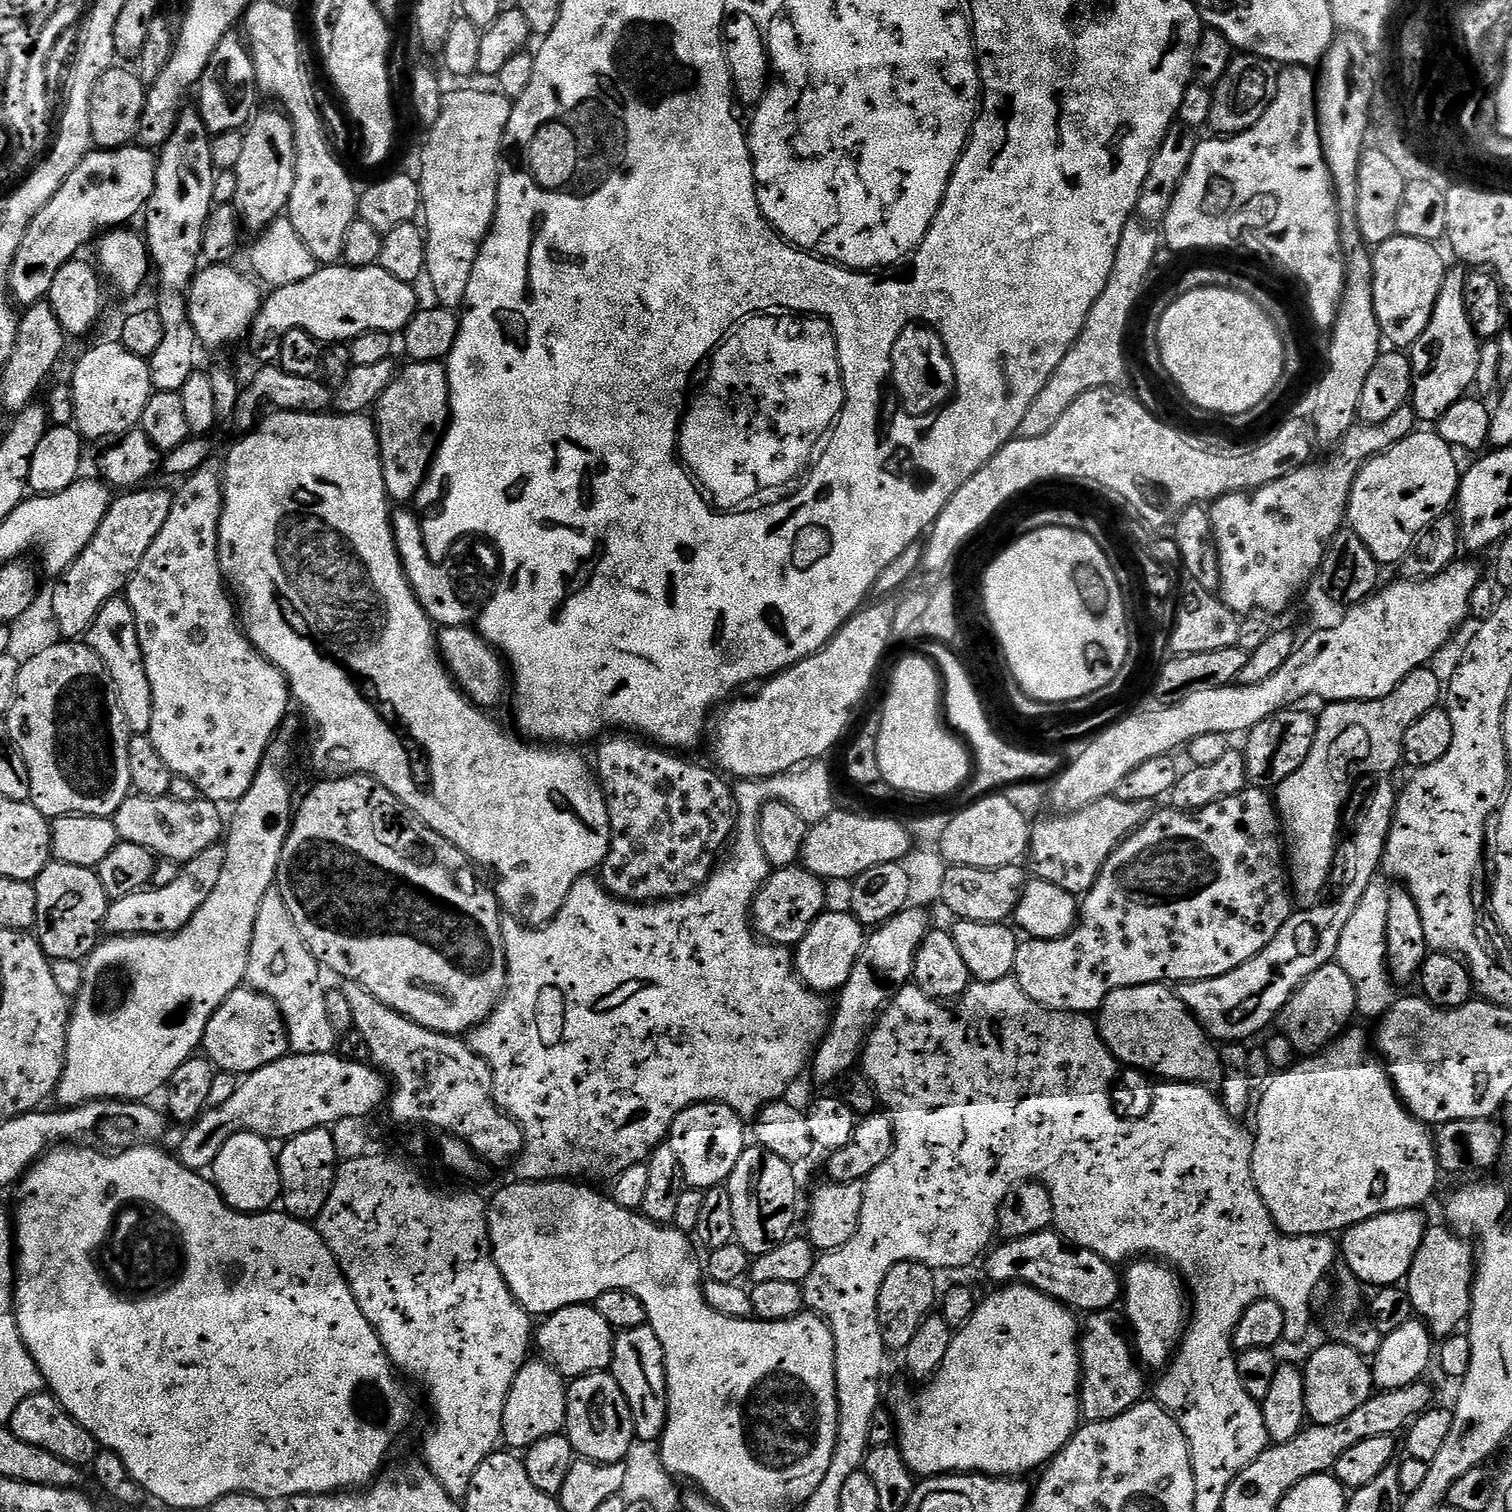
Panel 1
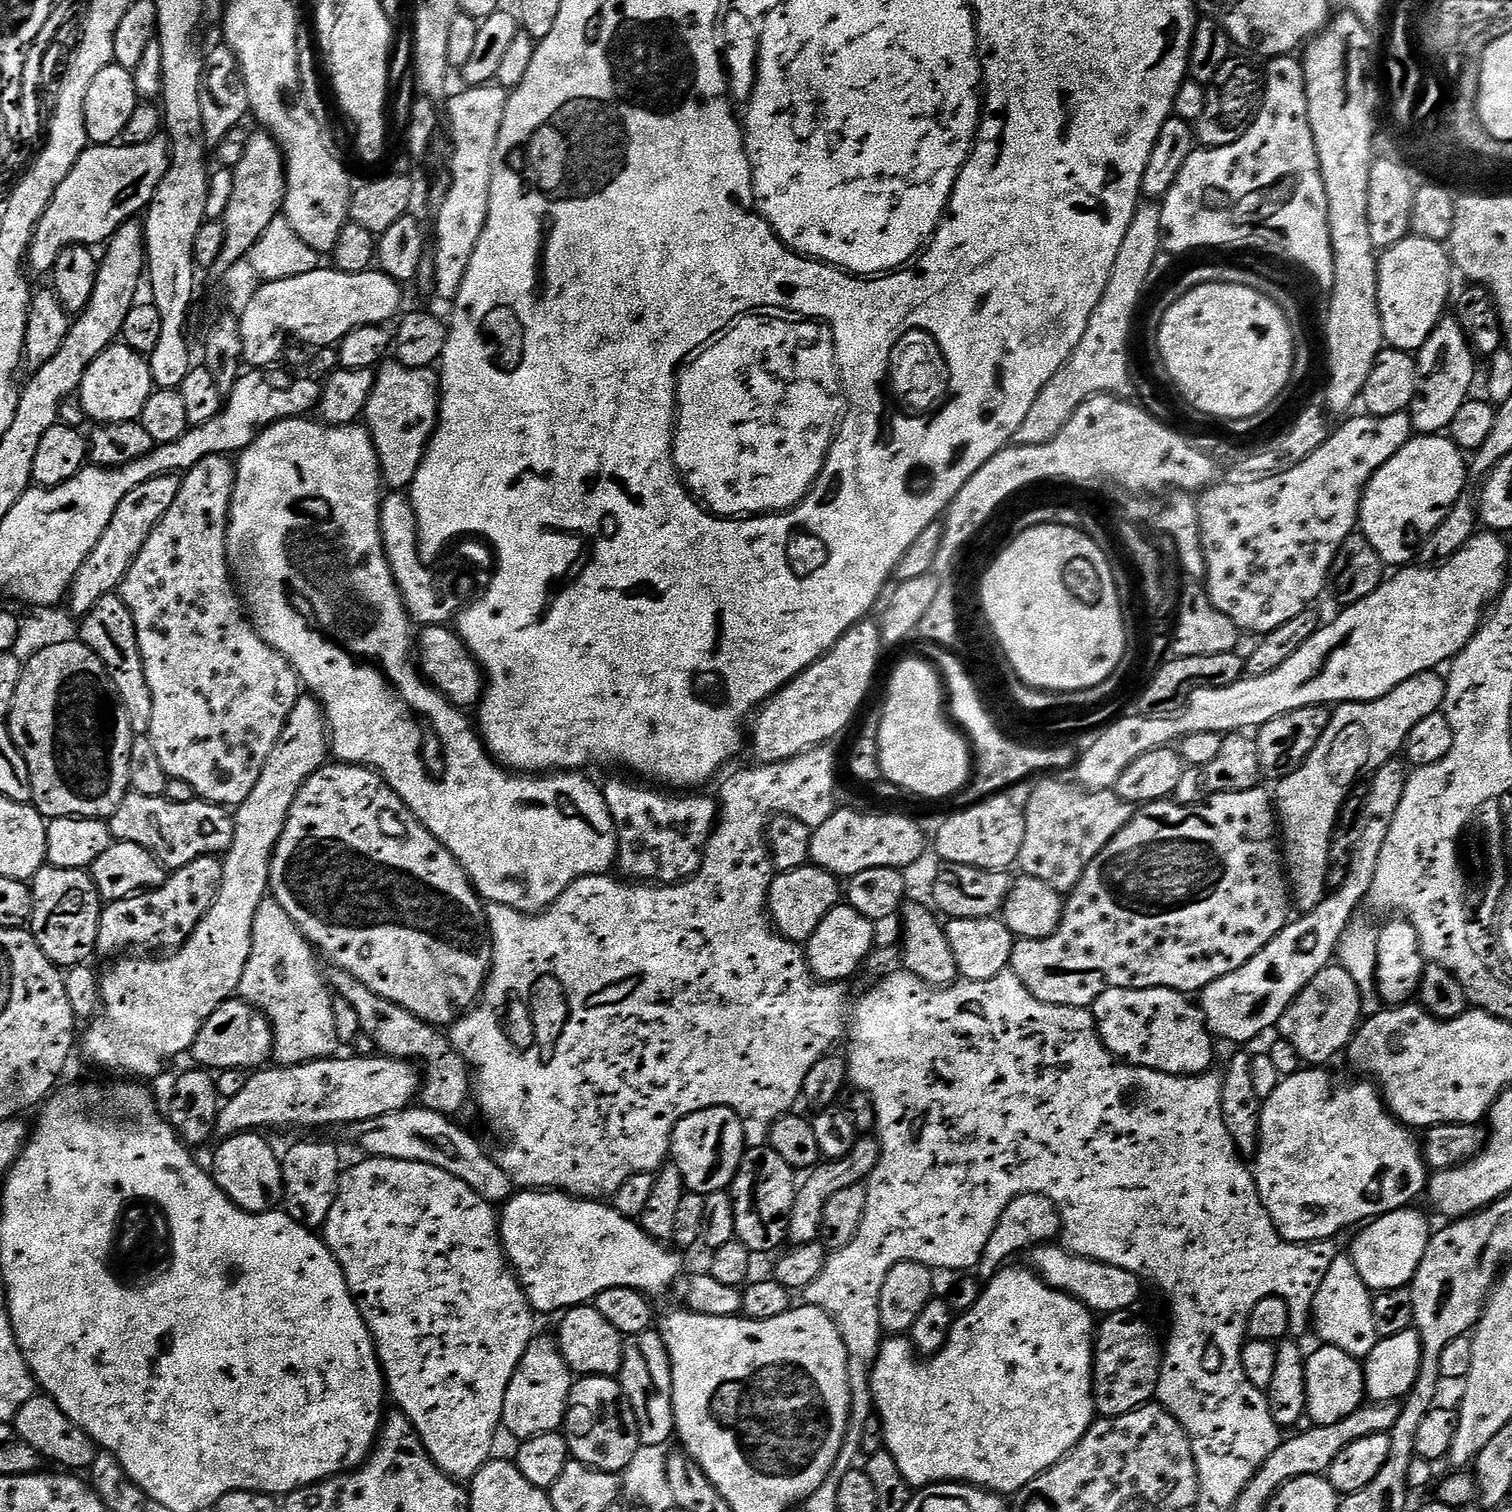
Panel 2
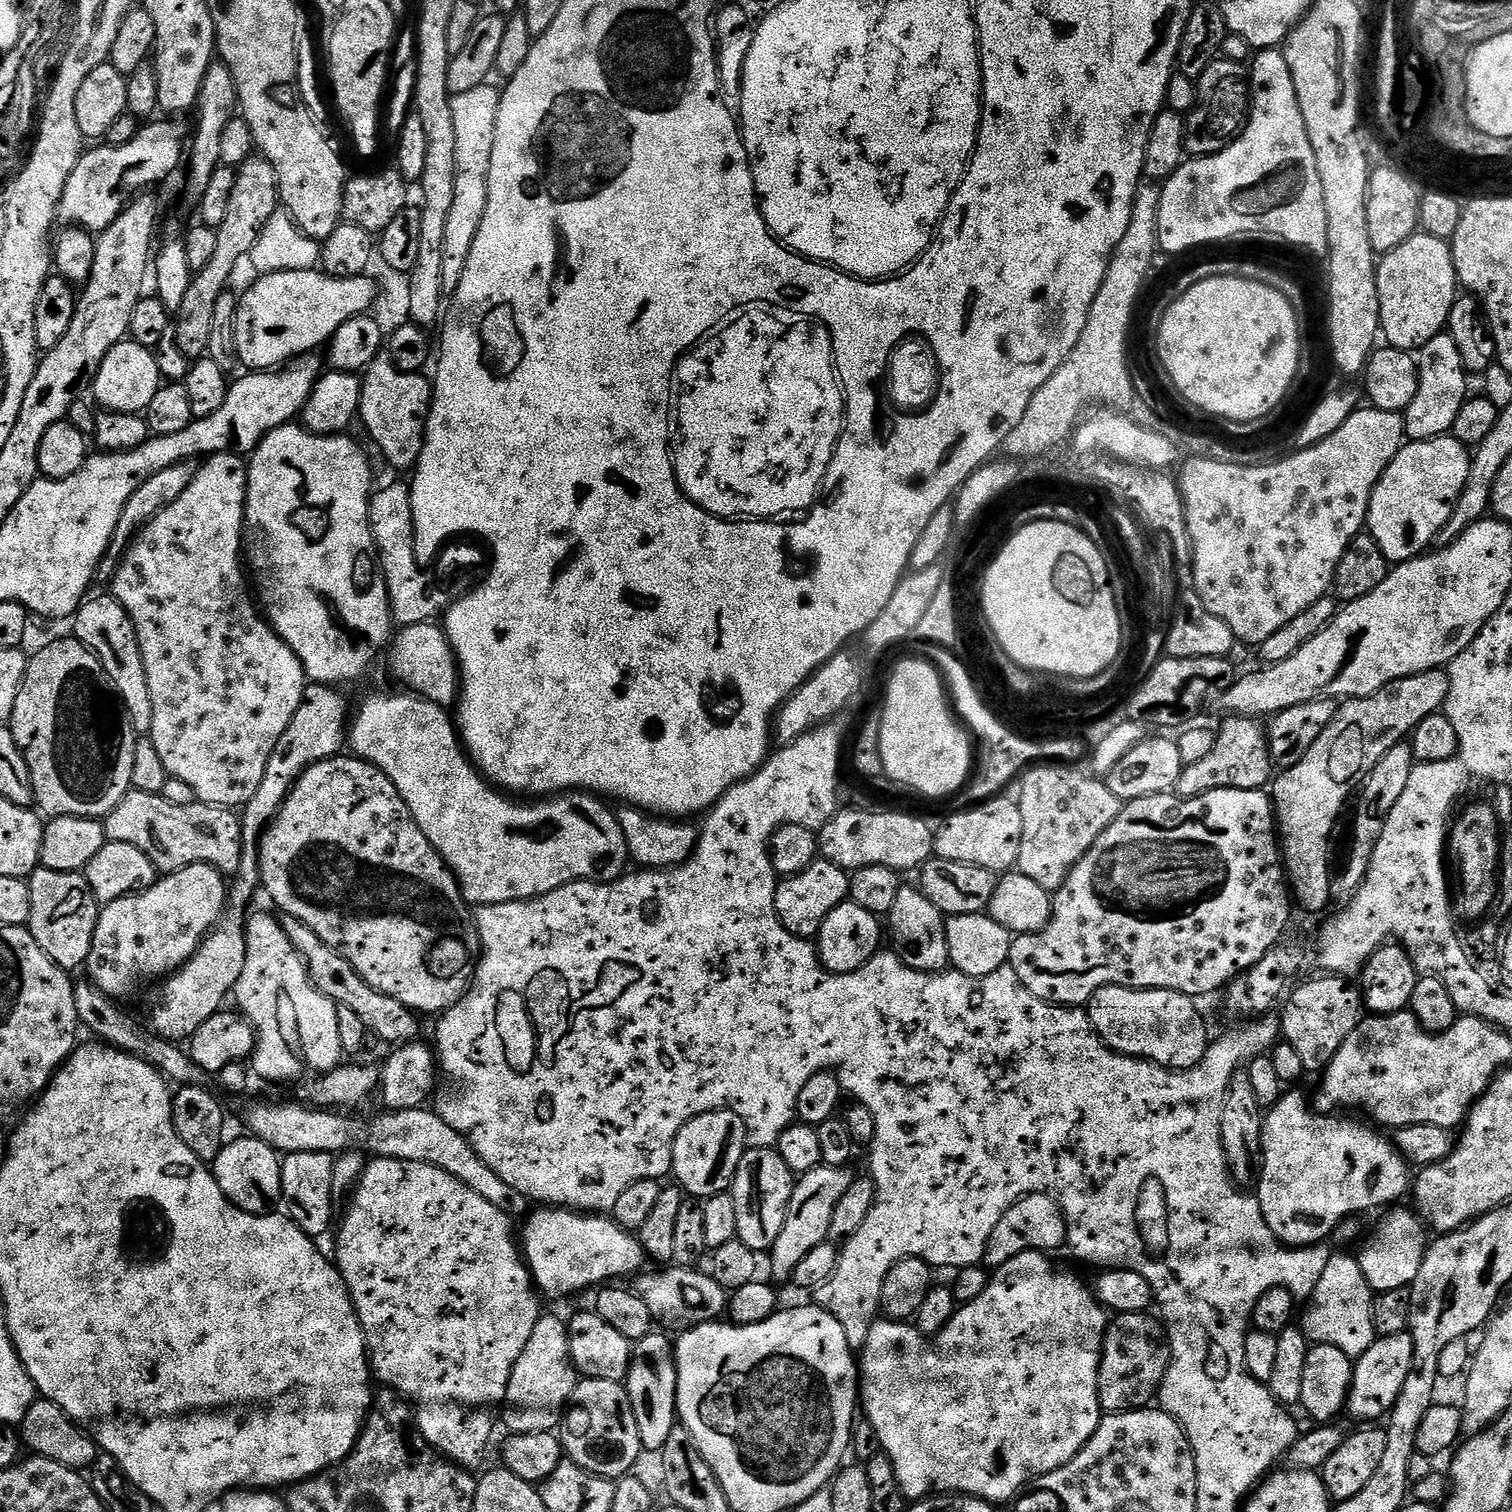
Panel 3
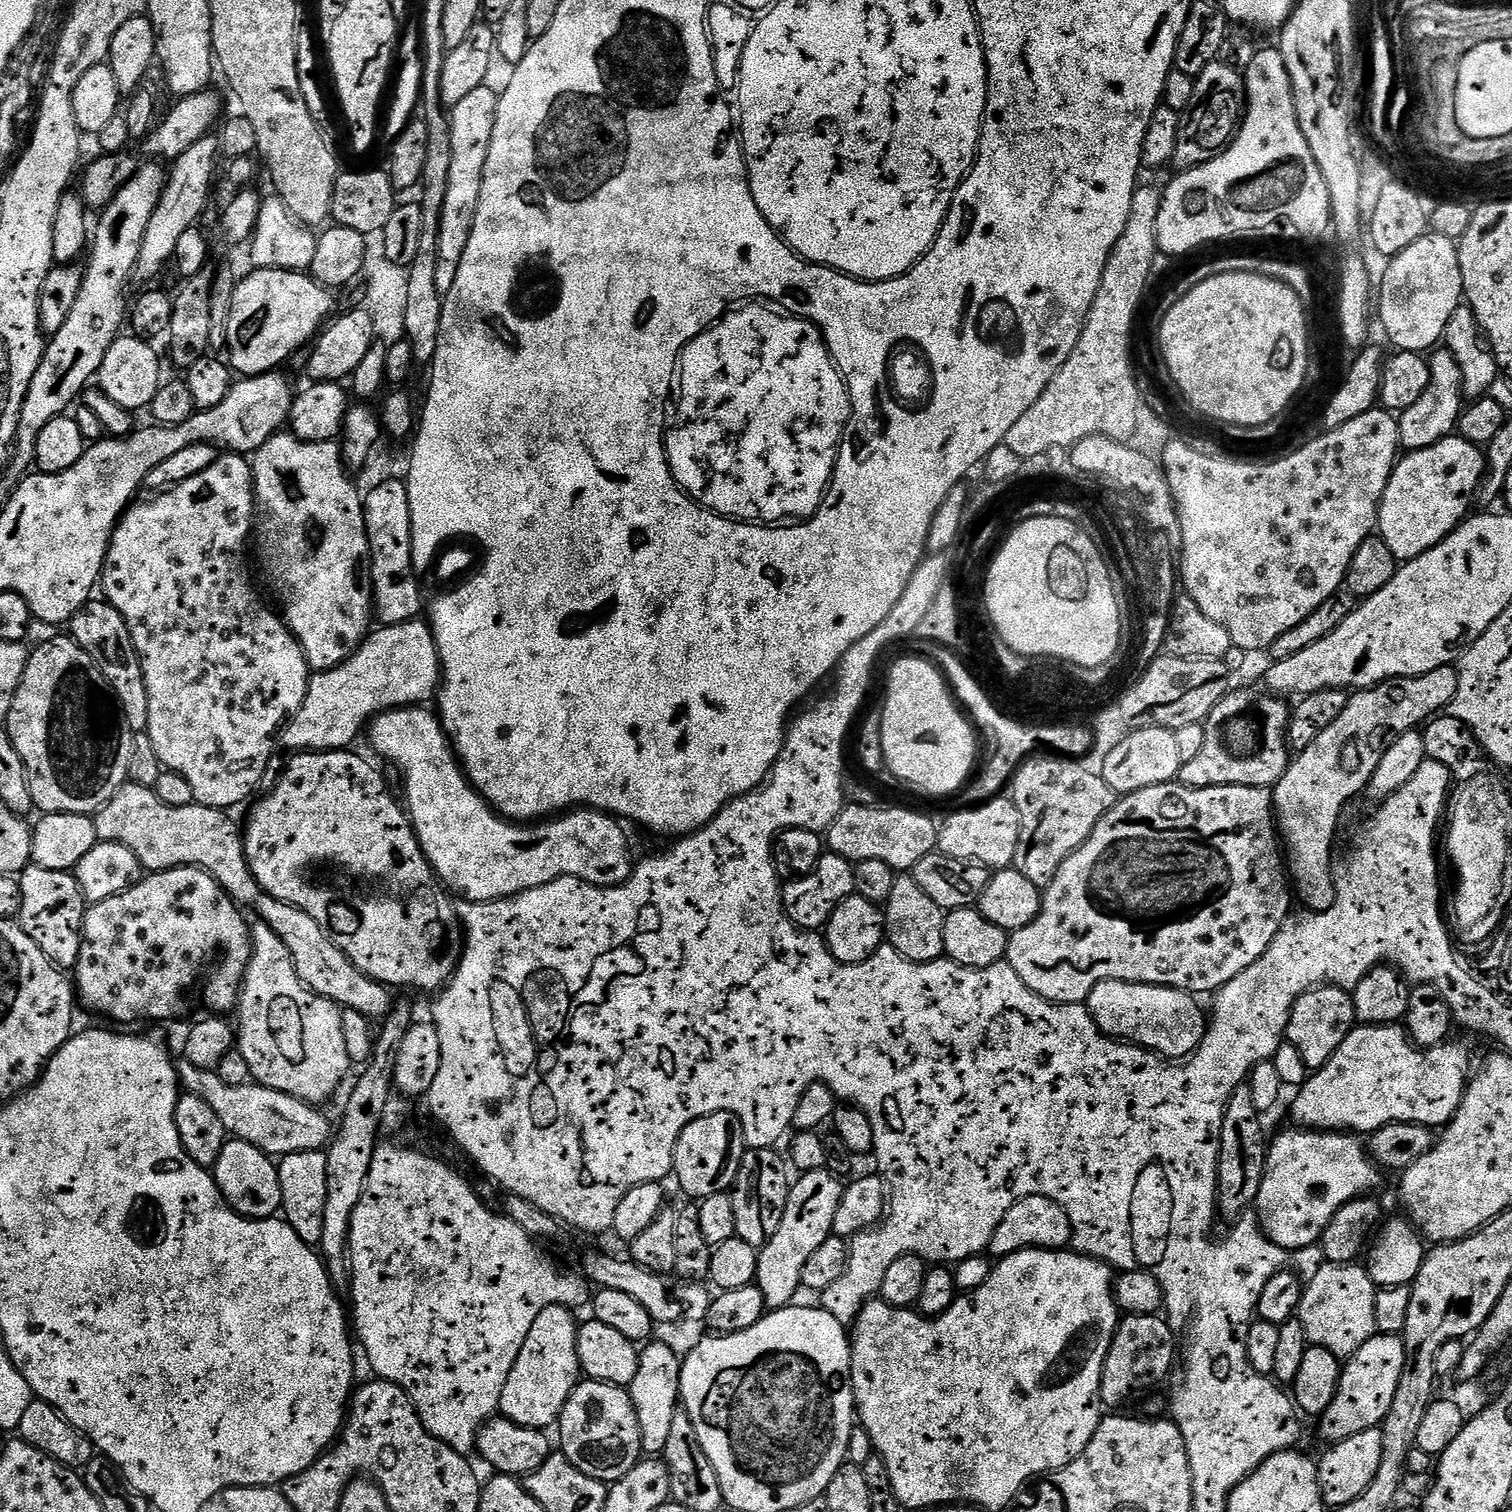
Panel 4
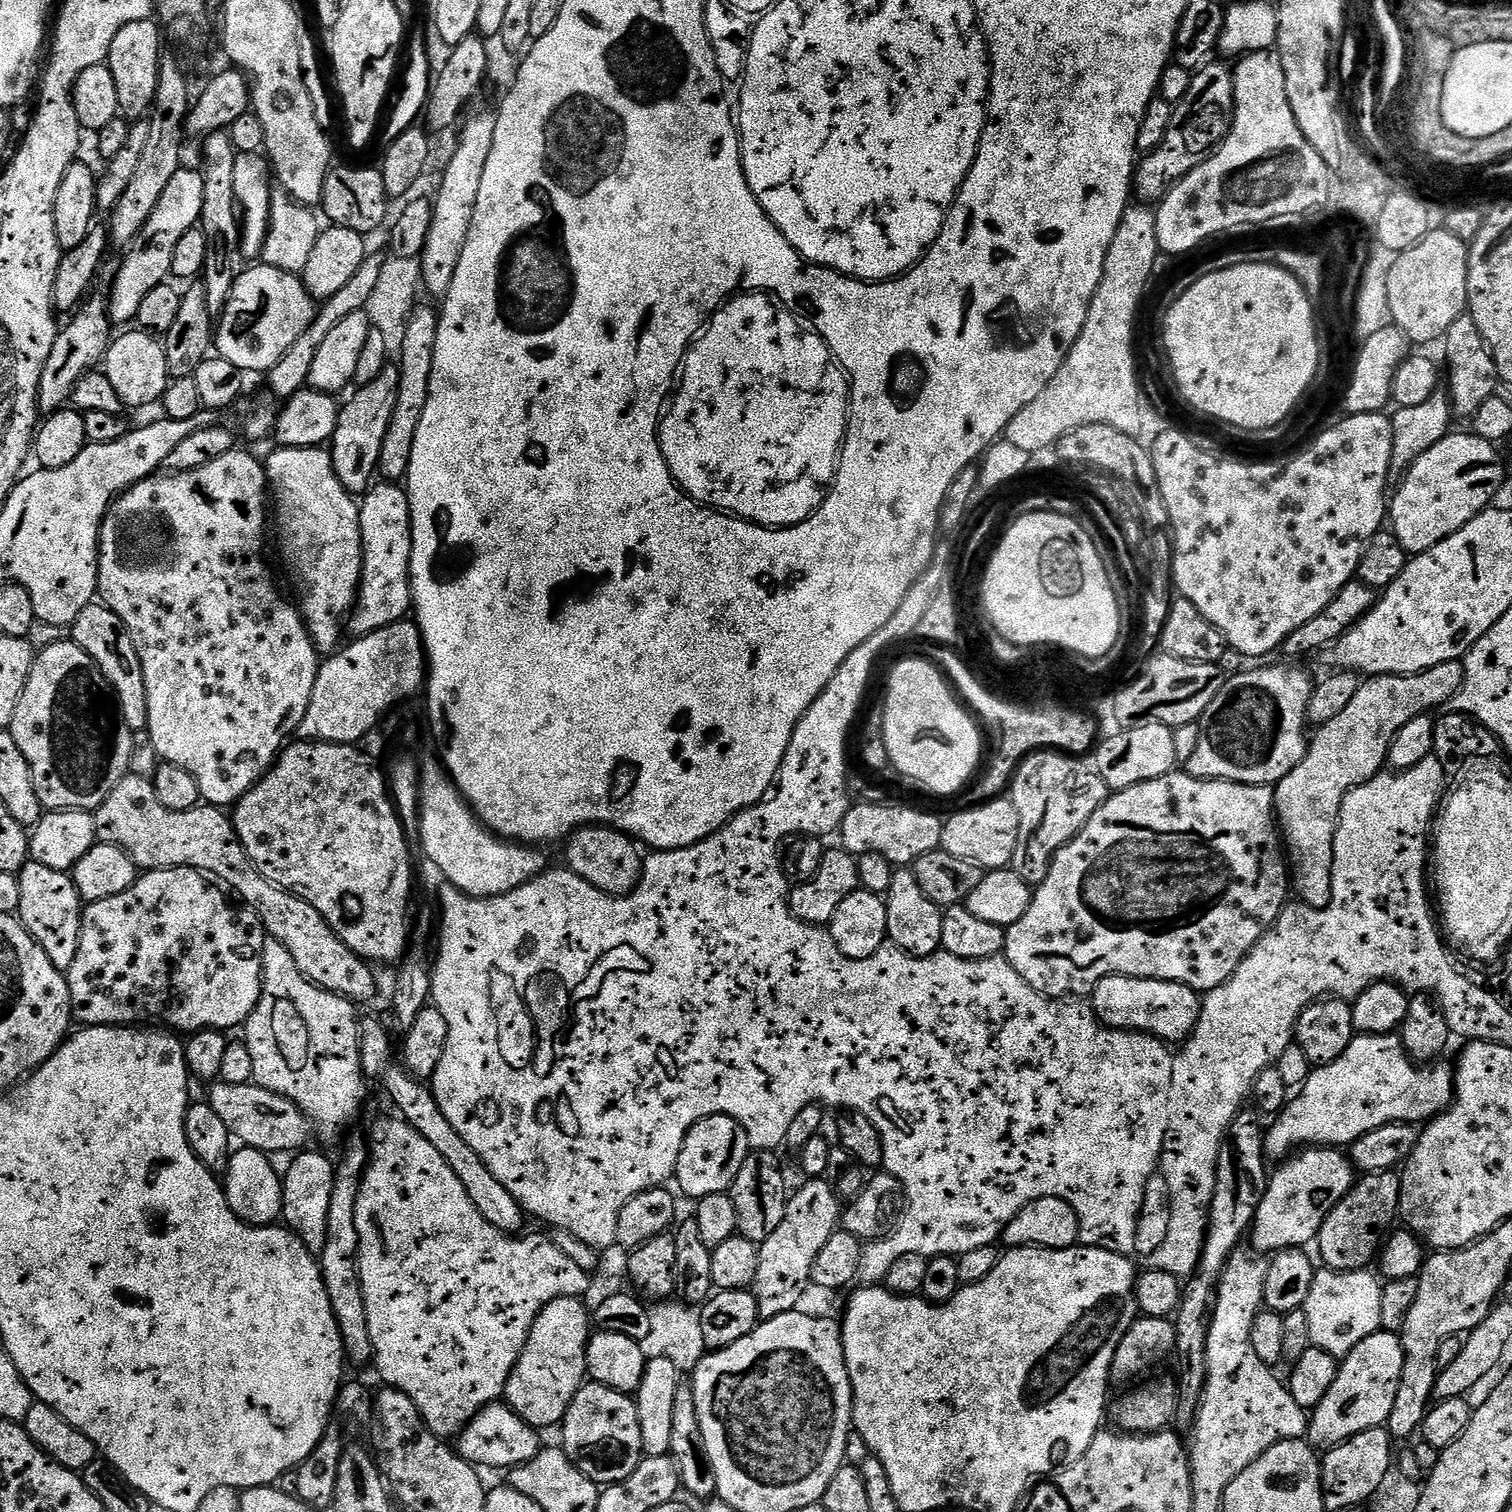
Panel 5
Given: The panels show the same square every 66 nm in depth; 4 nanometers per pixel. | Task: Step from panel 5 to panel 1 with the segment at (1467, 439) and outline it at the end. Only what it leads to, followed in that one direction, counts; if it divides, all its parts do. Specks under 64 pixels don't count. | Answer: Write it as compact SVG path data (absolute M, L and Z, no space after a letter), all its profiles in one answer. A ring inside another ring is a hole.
M1417 430L1360 467L1350 490L1346 520L1381 565L1399 565L1424 528L1453 507L1462 475L1456 456L1439 432Z

